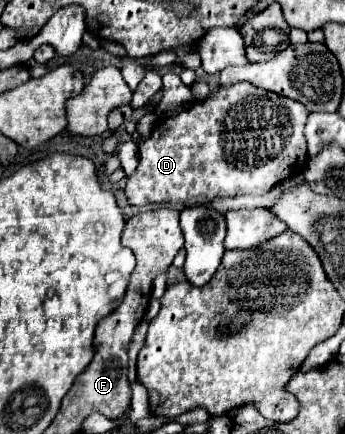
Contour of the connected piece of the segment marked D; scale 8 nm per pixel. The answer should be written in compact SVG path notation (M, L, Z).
M238 82L228 88L216 86L208 100L194 102L188 110L158 122L152 130L152 136L140 144L140 164L126 184L128 202L132 206L196 206L208 204L216 198L264 194L274 184L300 174L306 168L306 118L308 110L302 106L302 102L256 88L250 82Z

